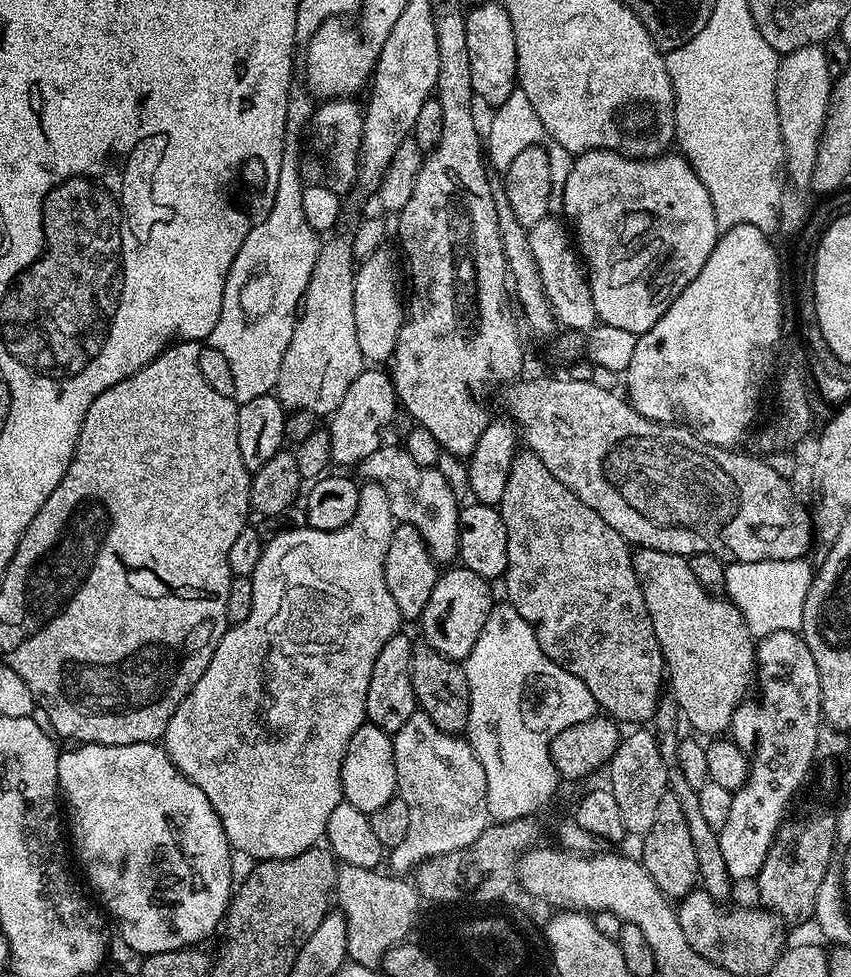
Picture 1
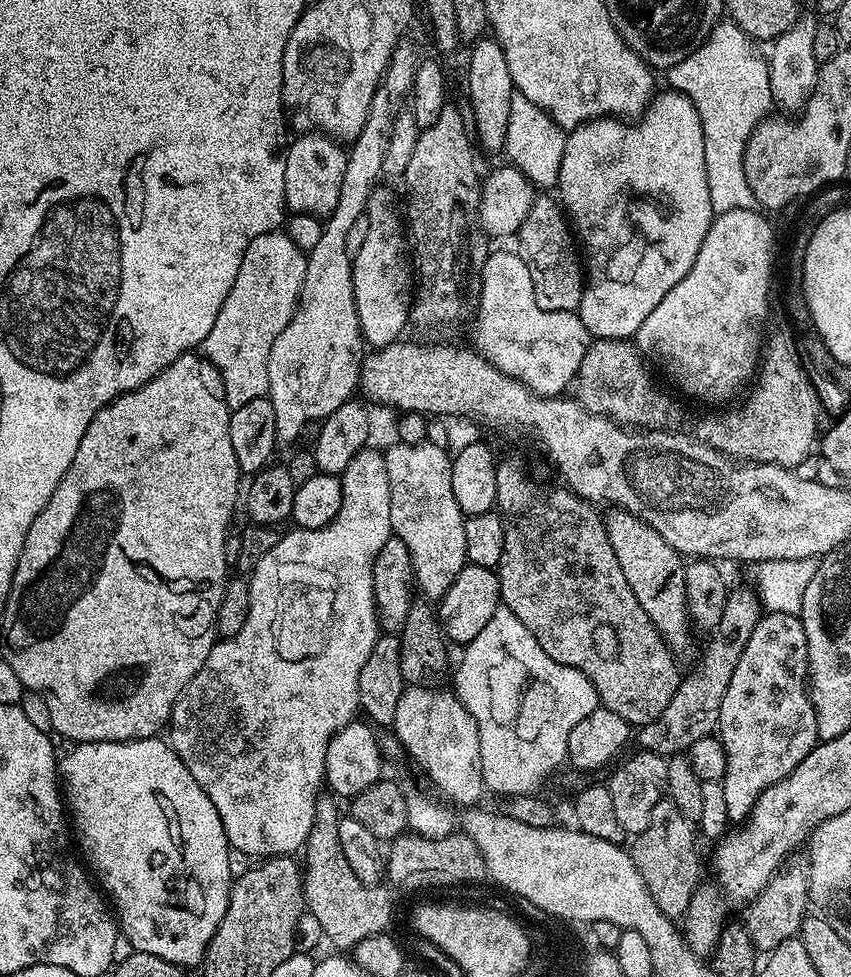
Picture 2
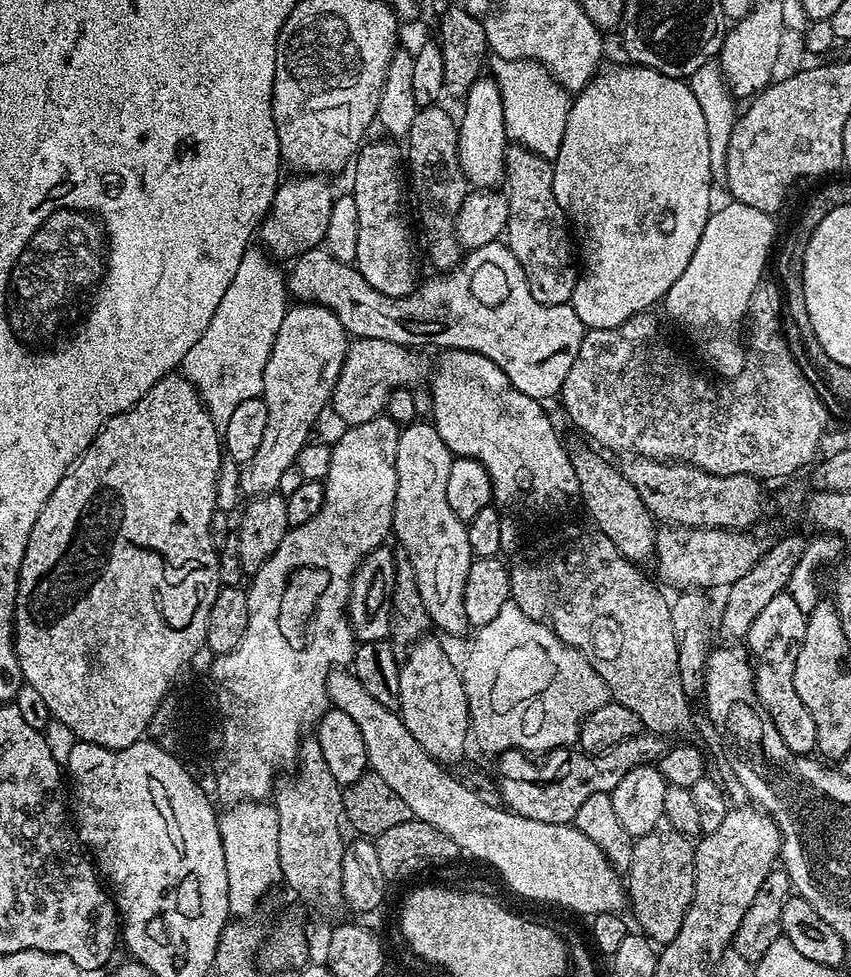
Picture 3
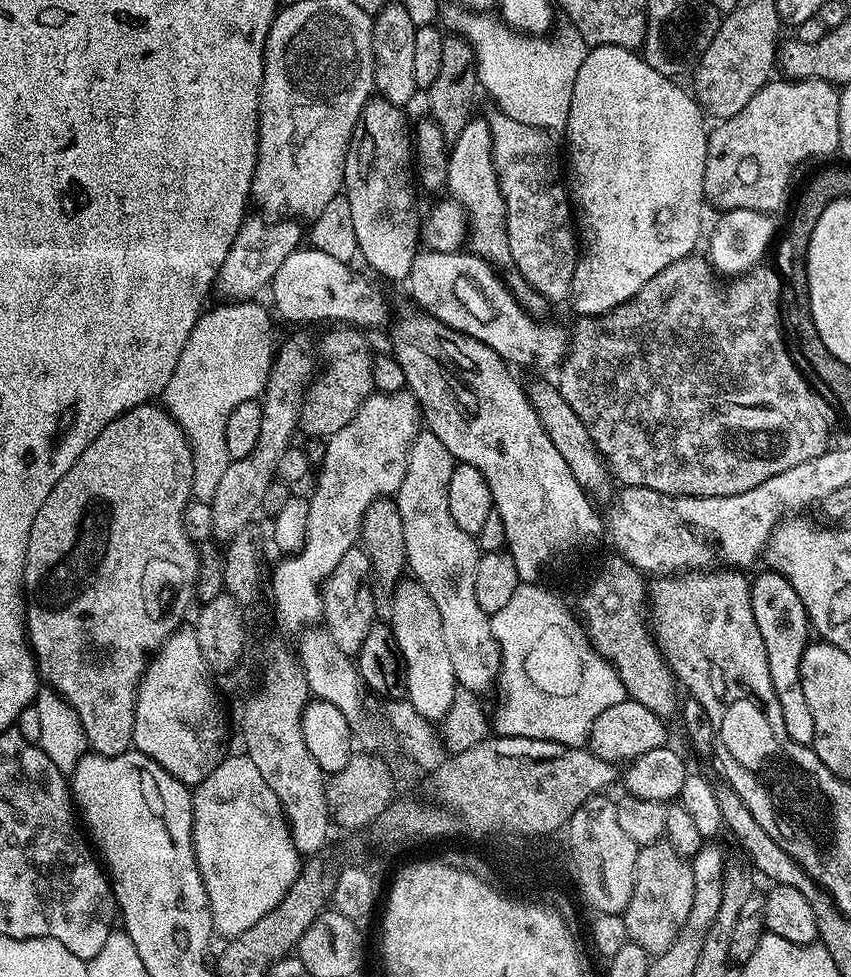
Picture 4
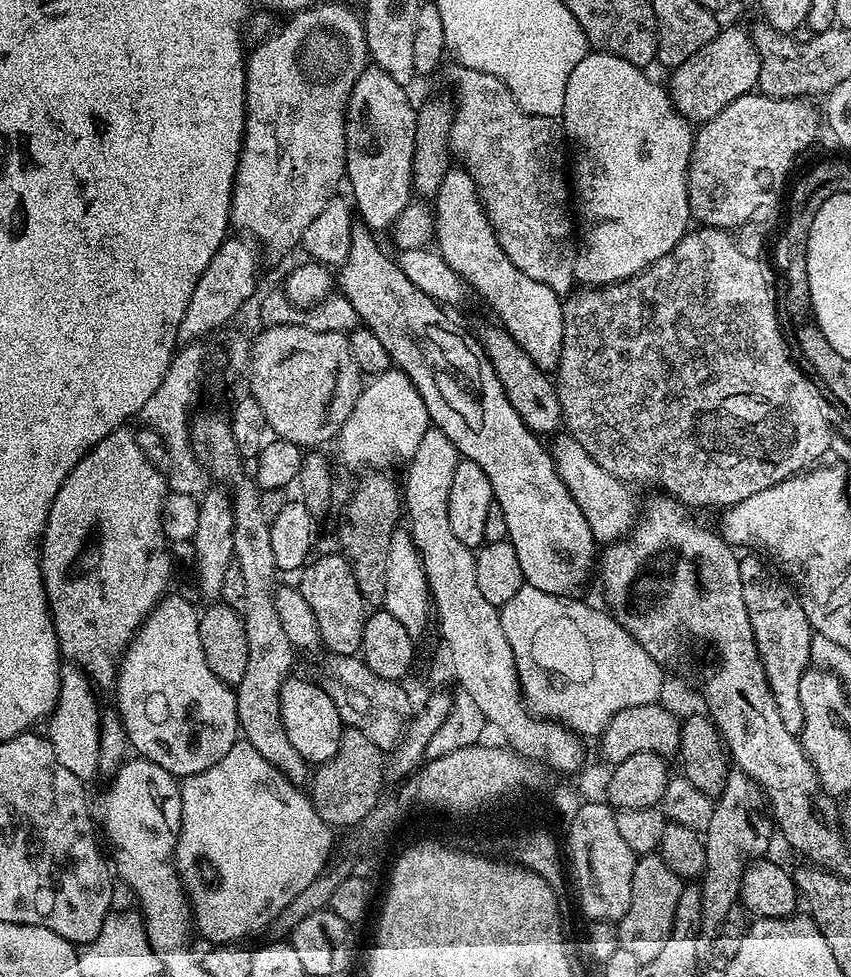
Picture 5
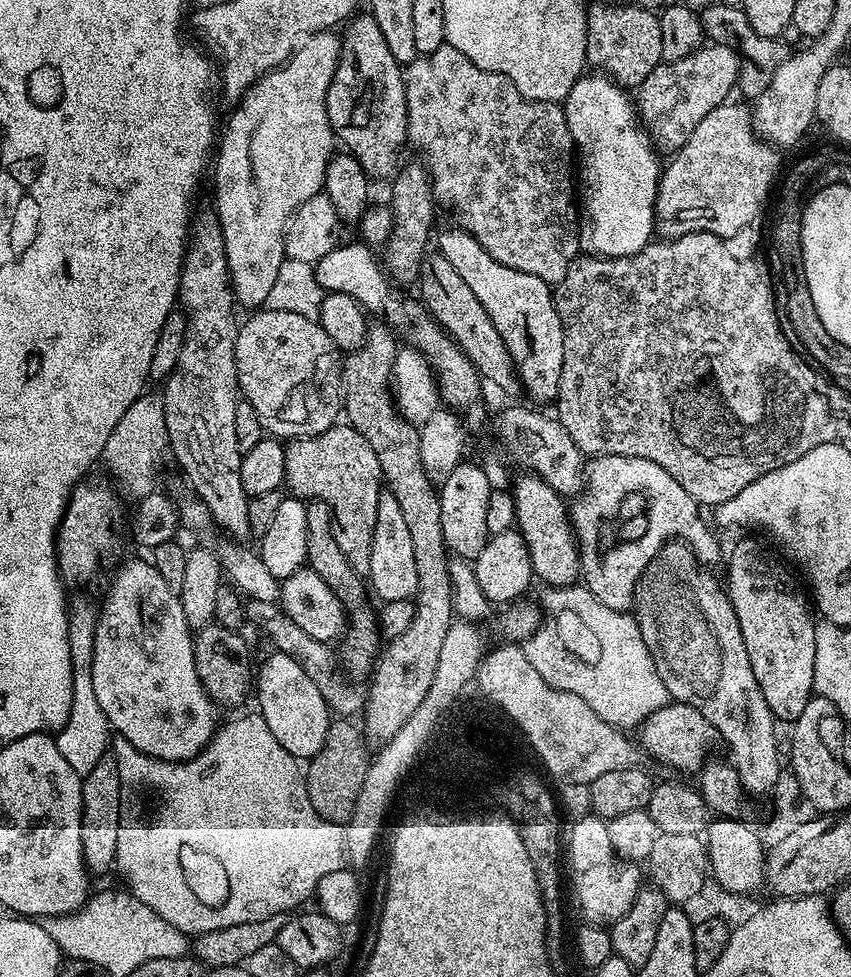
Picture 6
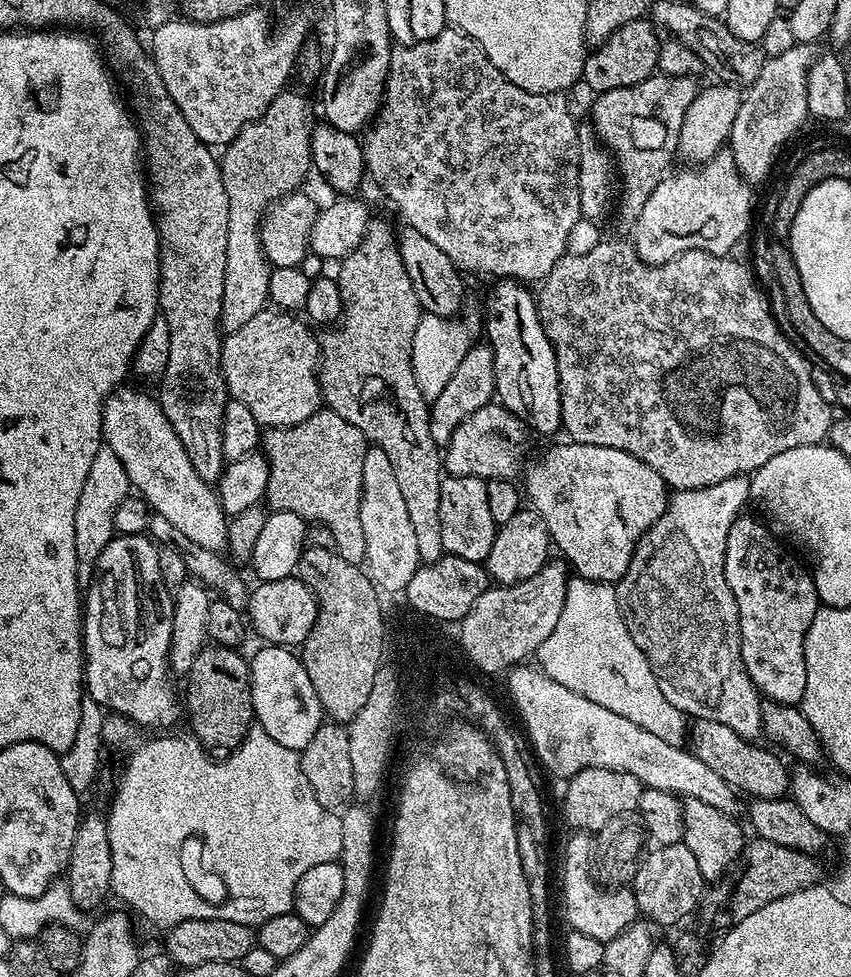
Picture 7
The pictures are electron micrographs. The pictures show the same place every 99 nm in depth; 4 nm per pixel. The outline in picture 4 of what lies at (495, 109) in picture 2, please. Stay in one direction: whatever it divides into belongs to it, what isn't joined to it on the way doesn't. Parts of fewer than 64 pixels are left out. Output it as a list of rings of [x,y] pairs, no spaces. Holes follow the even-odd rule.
[[[469,118],[466,126],[462,126],[462,134],[451,141],[446,170],[446,192],[462,207],[468,216],[466,244],[472,255],[481,256],[493,269],[502,273],[502,279],[512,299],[529,314],[540,314],[546,307],[546,301],[538,290],[534,290],[522,278],[510,254],[510,242],[506,234],[506,204],[498,186],[494,158],[492,157],[492,131],[487,119]]]

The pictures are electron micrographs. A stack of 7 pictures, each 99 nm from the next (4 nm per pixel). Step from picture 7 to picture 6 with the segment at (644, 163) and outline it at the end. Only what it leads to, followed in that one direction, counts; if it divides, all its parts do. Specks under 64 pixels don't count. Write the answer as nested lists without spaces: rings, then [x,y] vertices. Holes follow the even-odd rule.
[[[709,43],[691,52],[686,58],[665,60],[642,82],[634,92],[634,107],[641,124],[650,133],[661,153],[675,154],[694,134],[694,126],[725,103],[740,76],[741,57],[725,44]]]

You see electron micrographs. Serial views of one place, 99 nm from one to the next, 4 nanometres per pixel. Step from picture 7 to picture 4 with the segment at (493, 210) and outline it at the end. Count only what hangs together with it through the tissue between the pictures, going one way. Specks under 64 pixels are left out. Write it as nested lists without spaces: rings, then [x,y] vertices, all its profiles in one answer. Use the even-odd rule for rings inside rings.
[[[492,110],[492,113],[486,116],[490,130],[492,131],[492,157],[494,158],[494,170],[498,186],[502,192],[502,198],[506,204],[506,234],[510,242],[510,254],[512,261],[515,262],[517,270],[522,274],[522,278],[526,278],[526,282],[534,290],[538,290],[538,294],[542,294],[545,301],[569,299],[572,290],[572,279],[574,278],[574,270],[576,269],[576,258],[578,255],[578,233],[574,227],[574,217],[572,215],[572,205],[568,198],[568,190],[565,181],[562,179],[562,160],[556,157],[556,152],[552,149],[553,137],[545,132],[543,128],[535,128],[534,126],[525,126],[523,122],[514,122],[514,118],[510,118],[505,112]]]

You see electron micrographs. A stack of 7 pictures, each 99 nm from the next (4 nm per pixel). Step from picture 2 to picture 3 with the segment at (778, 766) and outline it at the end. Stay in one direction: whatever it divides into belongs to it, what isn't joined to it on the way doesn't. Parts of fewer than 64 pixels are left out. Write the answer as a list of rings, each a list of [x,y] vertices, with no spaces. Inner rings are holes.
[[[785,590],[763,607],[746,637],[746,647],[758,661],[754,668],[758,698],[764,703],[778,734],[782,734],[782,742],[786,742],[788,749],[797,756],[806,756],[817,751],[814,718],[806,702],[798,698],[798,690],[794,690],[794,662],[806,638],[807,625],[808,614],[802,612],[791,594]]]

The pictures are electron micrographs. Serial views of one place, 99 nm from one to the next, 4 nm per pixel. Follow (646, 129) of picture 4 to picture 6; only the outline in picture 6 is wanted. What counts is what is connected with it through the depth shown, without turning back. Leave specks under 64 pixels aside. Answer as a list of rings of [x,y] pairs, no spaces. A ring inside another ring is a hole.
[[[584,74],[574,82],[562,107],[578,161],[580,252],[589,256],[638,254],[654,240],[656,191],[660,185],[662,160],[660,164],[658,149],[636,115],[633,97],[603,74]]]

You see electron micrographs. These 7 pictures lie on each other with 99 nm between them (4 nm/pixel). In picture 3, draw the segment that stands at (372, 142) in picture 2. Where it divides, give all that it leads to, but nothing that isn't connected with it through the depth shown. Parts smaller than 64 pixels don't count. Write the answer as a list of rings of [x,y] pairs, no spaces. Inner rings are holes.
[[[297,303],[289,307],[282,318],[282,326],[278,326],[278,338],[270,350],[270,358],[264,371],[264,395],[266,402],[266,431],[258,451],[250,462],[243,464],[240,470],[240,491],[245,497],[265,496],[276,491],[278,482],[282,479],[282,470],[290,470],[295,465],[298,454],[309,443],[312,427],[316,419],[329,407],[332,392],[336,389],[338,378],[342,374],[344,359],[348,353],[350,335],[345,330],[330,309],[318,303]]]

